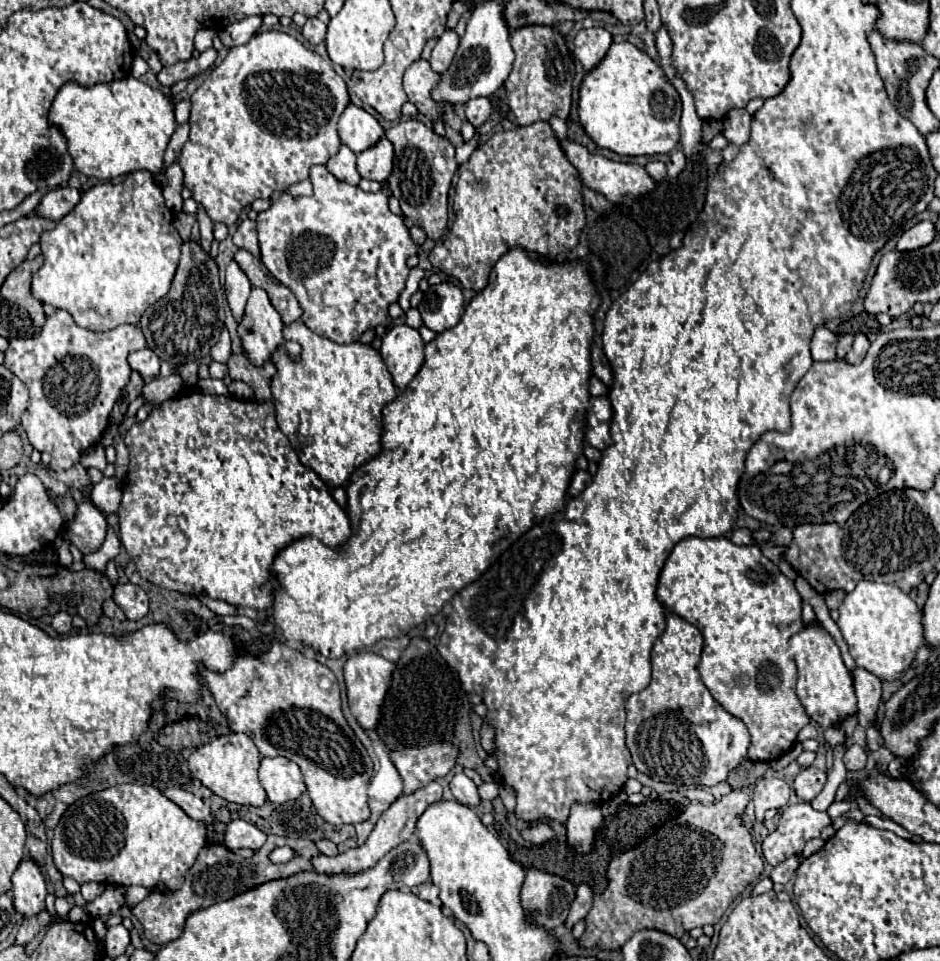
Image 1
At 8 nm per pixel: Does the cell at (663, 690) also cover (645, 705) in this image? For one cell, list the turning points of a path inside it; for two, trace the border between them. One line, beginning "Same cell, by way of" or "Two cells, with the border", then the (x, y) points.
Same cell, by way of (658, 702)

